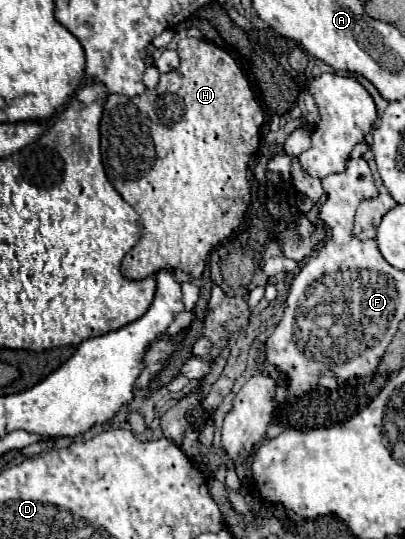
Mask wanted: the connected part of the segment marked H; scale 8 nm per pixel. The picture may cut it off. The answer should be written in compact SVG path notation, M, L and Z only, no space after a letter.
M182 38L178 56L180 68L162 74L156 88L134 98L110 94L104 106L100 134L106 176L140 214L144 226L142 238L122 260L122 274L128 280L148 278L166 266L182 268L200 278L210 250L234 234L250 204L248 162L260 145L262 107L238 62L226 50L206 40Z

